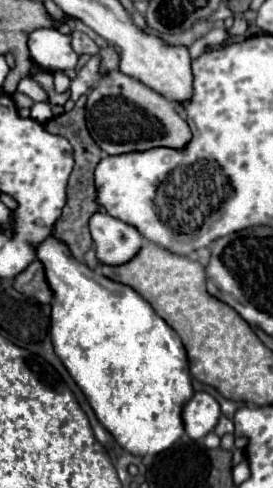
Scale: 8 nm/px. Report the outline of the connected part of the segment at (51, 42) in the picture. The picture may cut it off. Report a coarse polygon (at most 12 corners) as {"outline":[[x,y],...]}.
{"outline":[[36,29],[28,47],[40,67],[76,77],[70,35]]}

